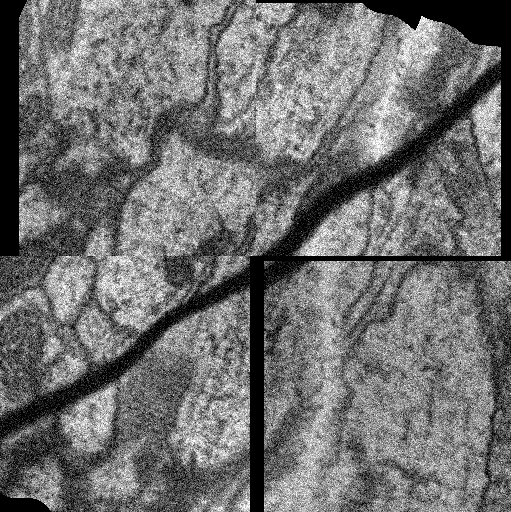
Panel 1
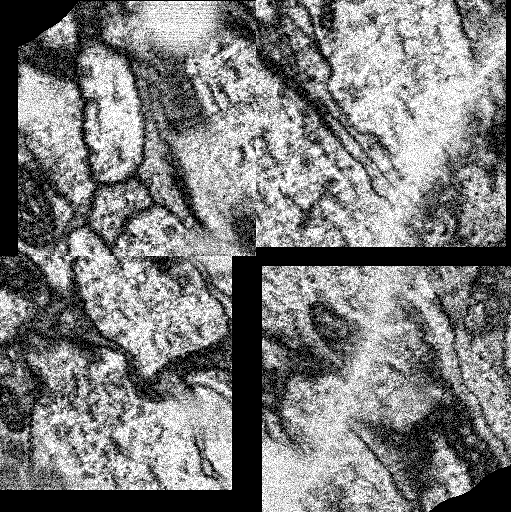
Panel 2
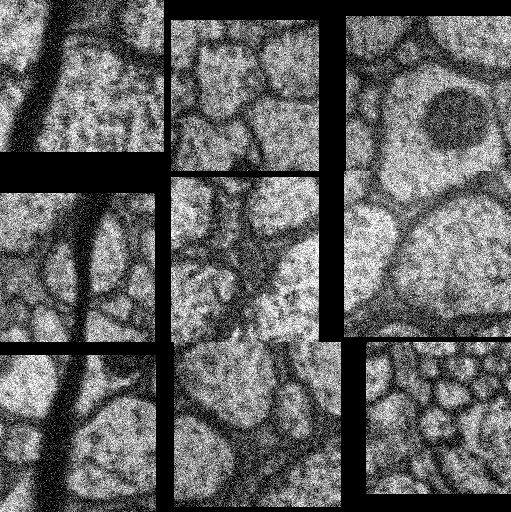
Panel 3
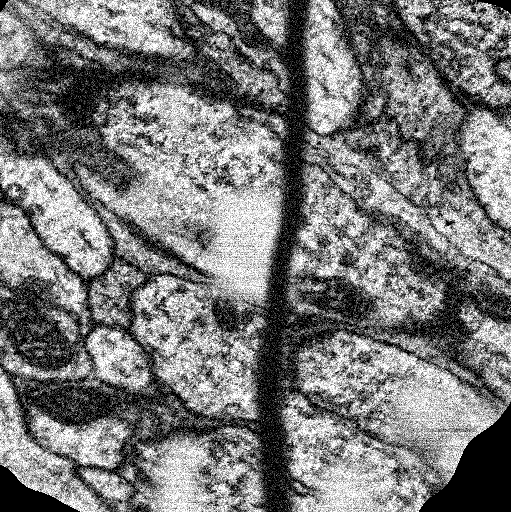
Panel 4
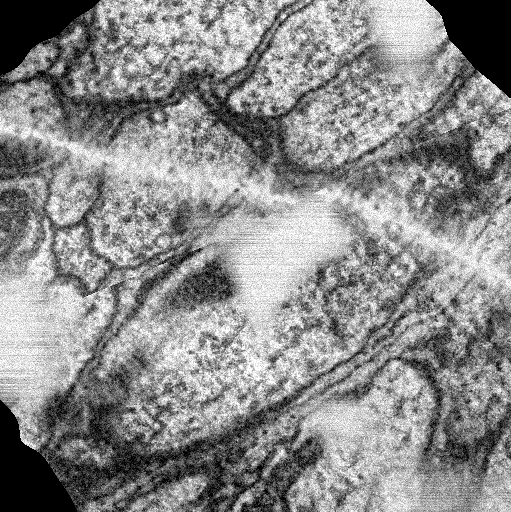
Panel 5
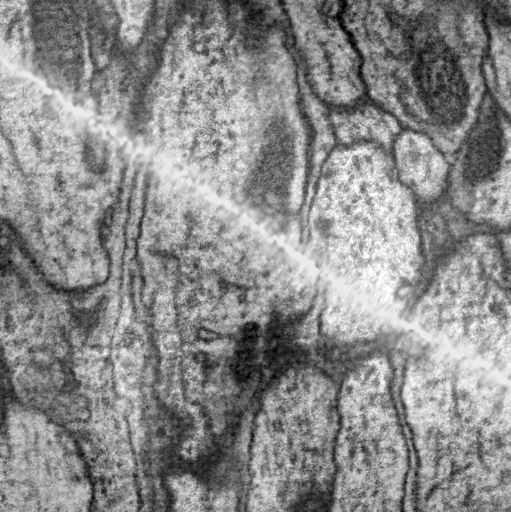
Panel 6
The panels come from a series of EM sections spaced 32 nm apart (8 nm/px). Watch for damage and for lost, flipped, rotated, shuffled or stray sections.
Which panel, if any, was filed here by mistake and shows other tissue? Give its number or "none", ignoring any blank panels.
3

